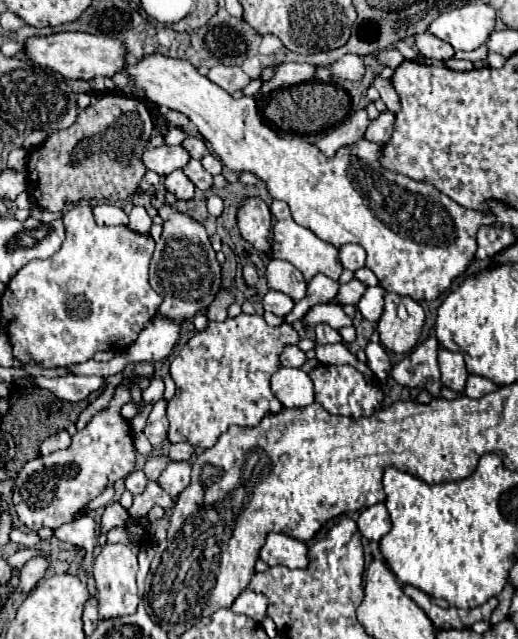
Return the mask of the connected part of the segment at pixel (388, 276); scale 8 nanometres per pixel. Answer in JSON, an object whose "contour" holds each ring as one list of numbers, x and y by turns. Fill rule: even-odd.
{"contour":[[151,54,145,56,141,62,137,62,135,66,127,66,125,70,129,70,129,74,135,78,135,84,147,92,147,98,151,102,185,114,199,128,201,136,213,144,215,154,221,158,221,162,227,168,237,172,249,170,257,174,261,180,265,180,269,194,289,204,297,224,313,230,321,240,333,244,335,248,349,242,361,244,367,252,365,266,373,270,373,274,379,278,379,284,389,292,395,292,399,296,409,296,417,302,435,300,451,286,451,282,473,260,477,248,475,234,479,226,495,224,495,216,491,212,465,208,455,200,451,200,449,196,445,196,443,192,435,190,427,182,415,182,399,172,379,166,383,148,375,142,359,140,357,144,341,148,333,160,325,160,323,154,313,144,305,142,301,136,277,134,275,130,271,130,259,118,253,96,249,98,243,96,235,100,217,84,201,76,185,60]]}

